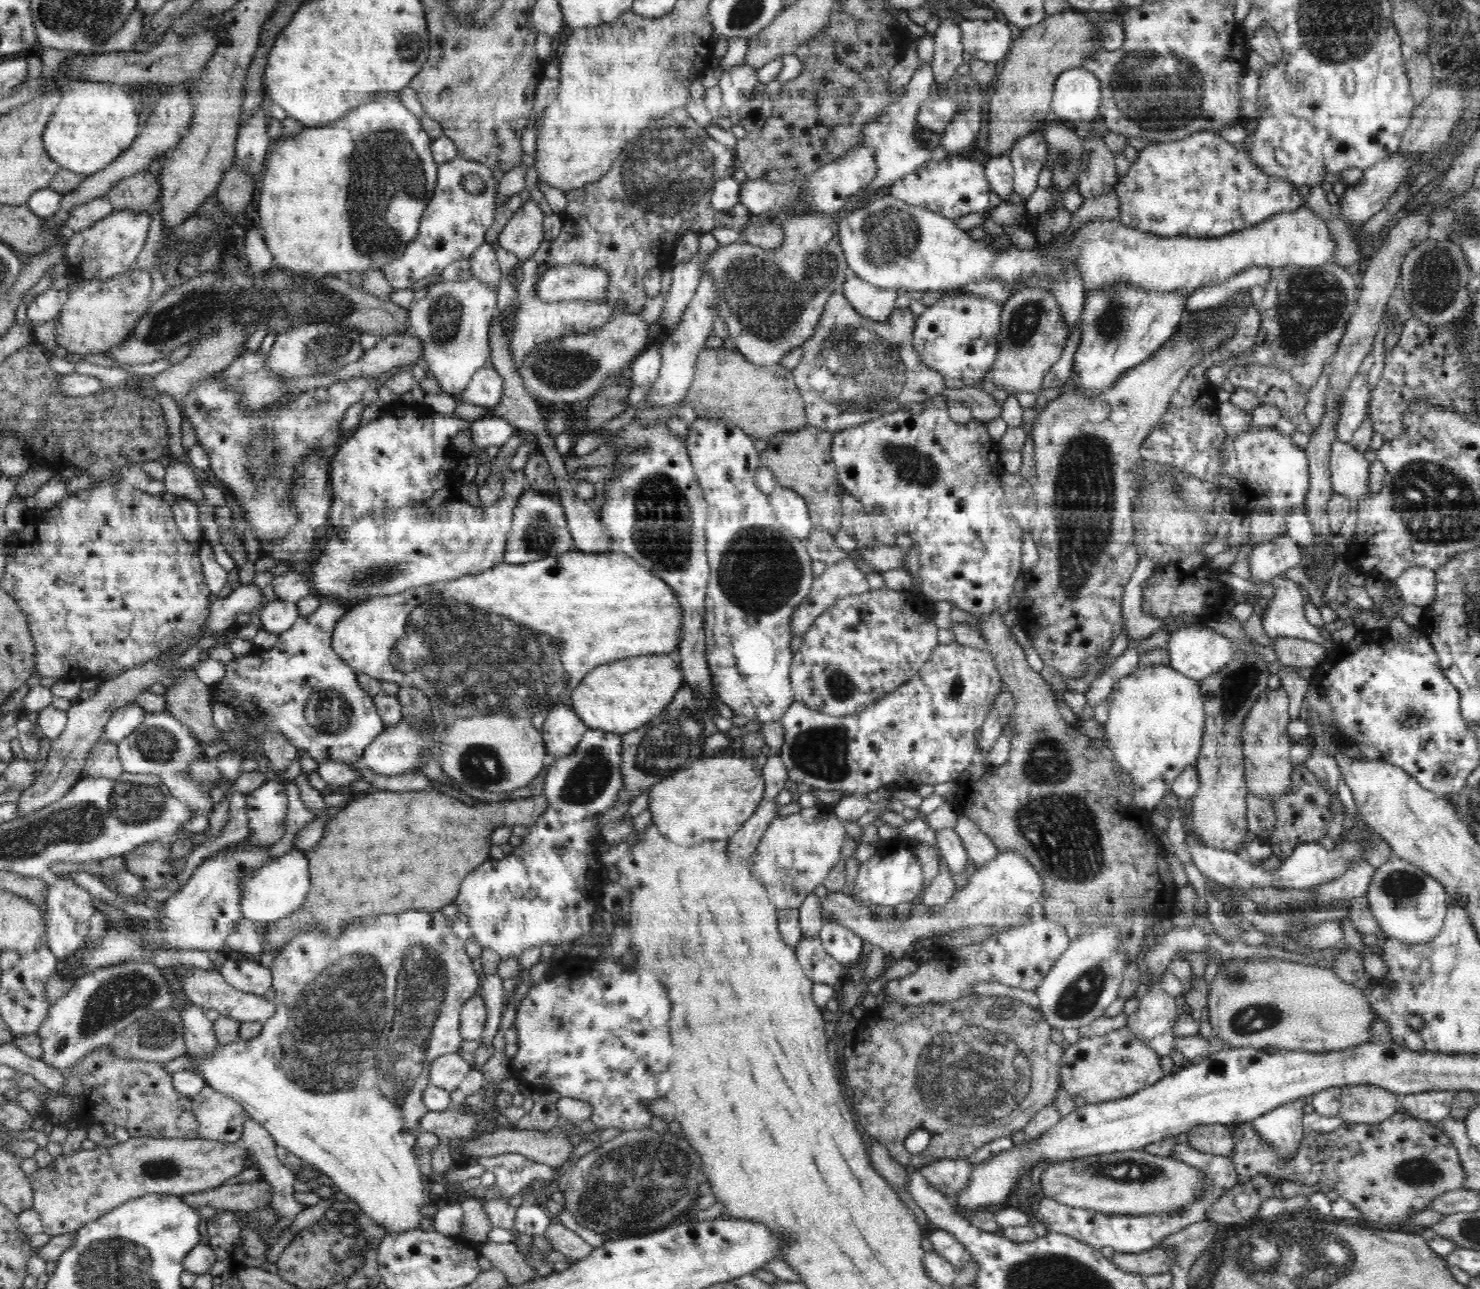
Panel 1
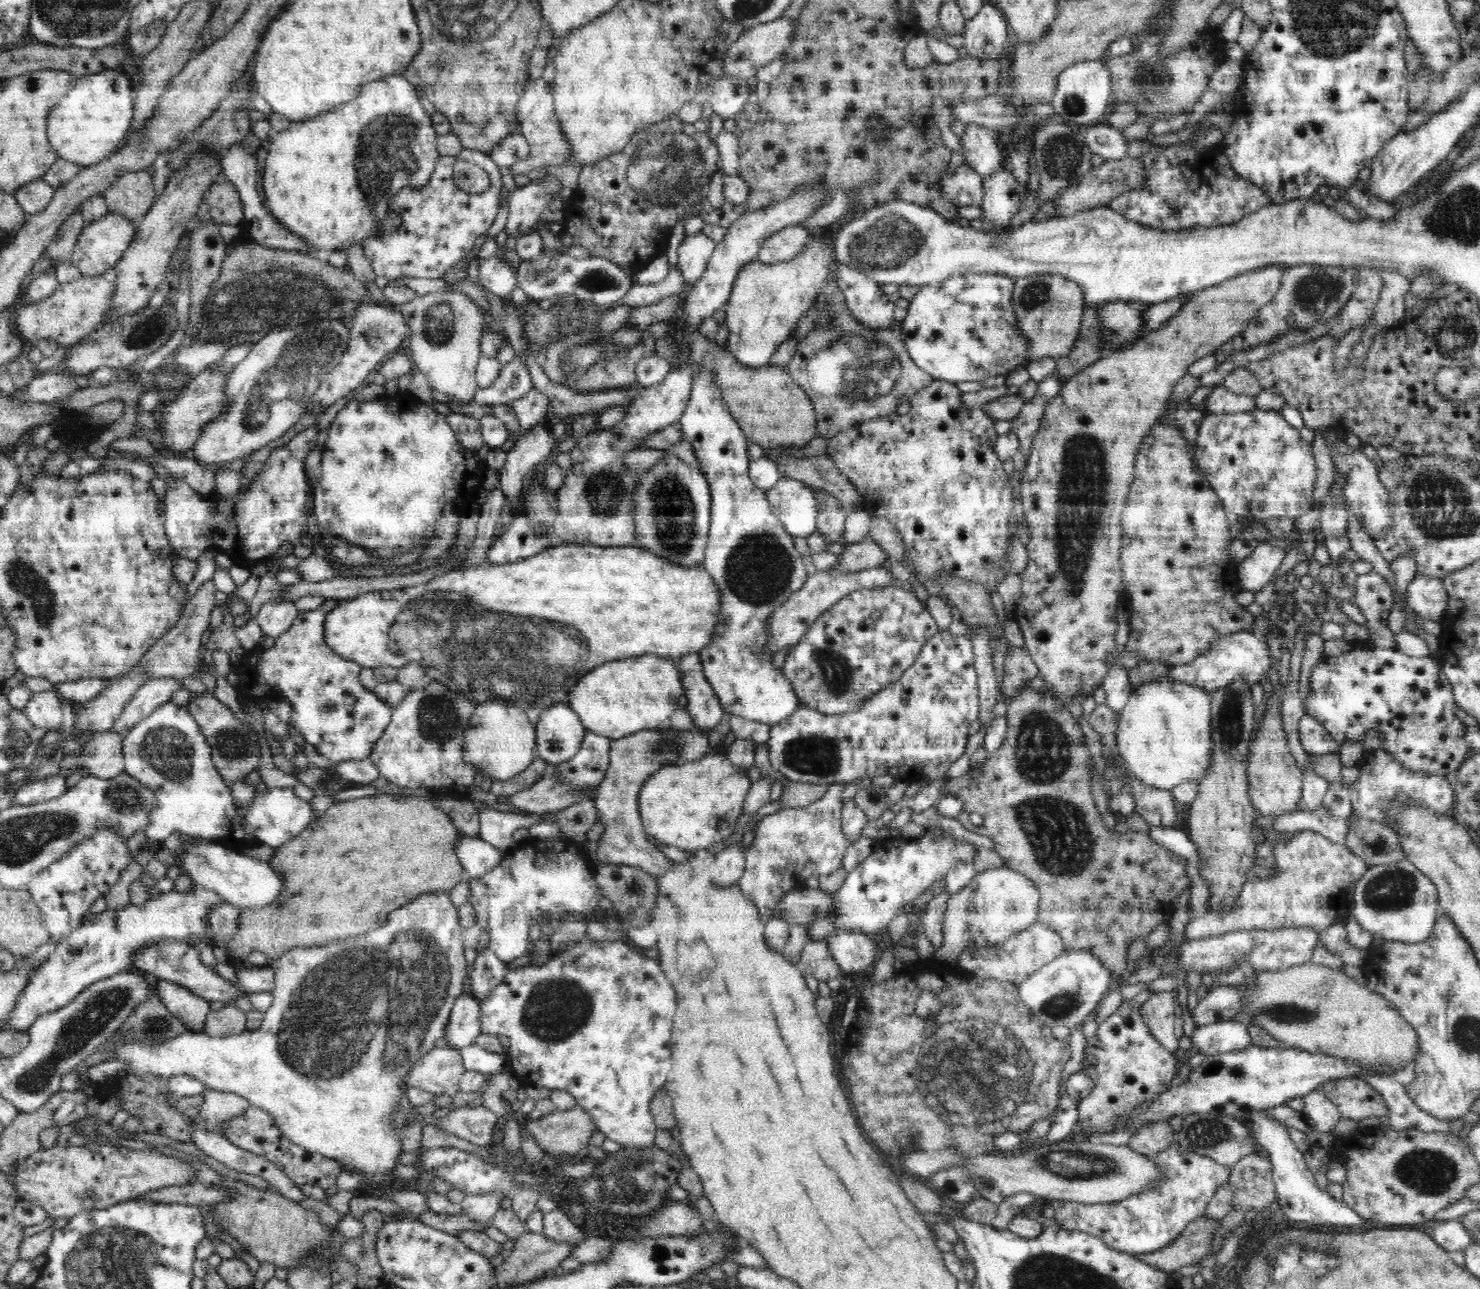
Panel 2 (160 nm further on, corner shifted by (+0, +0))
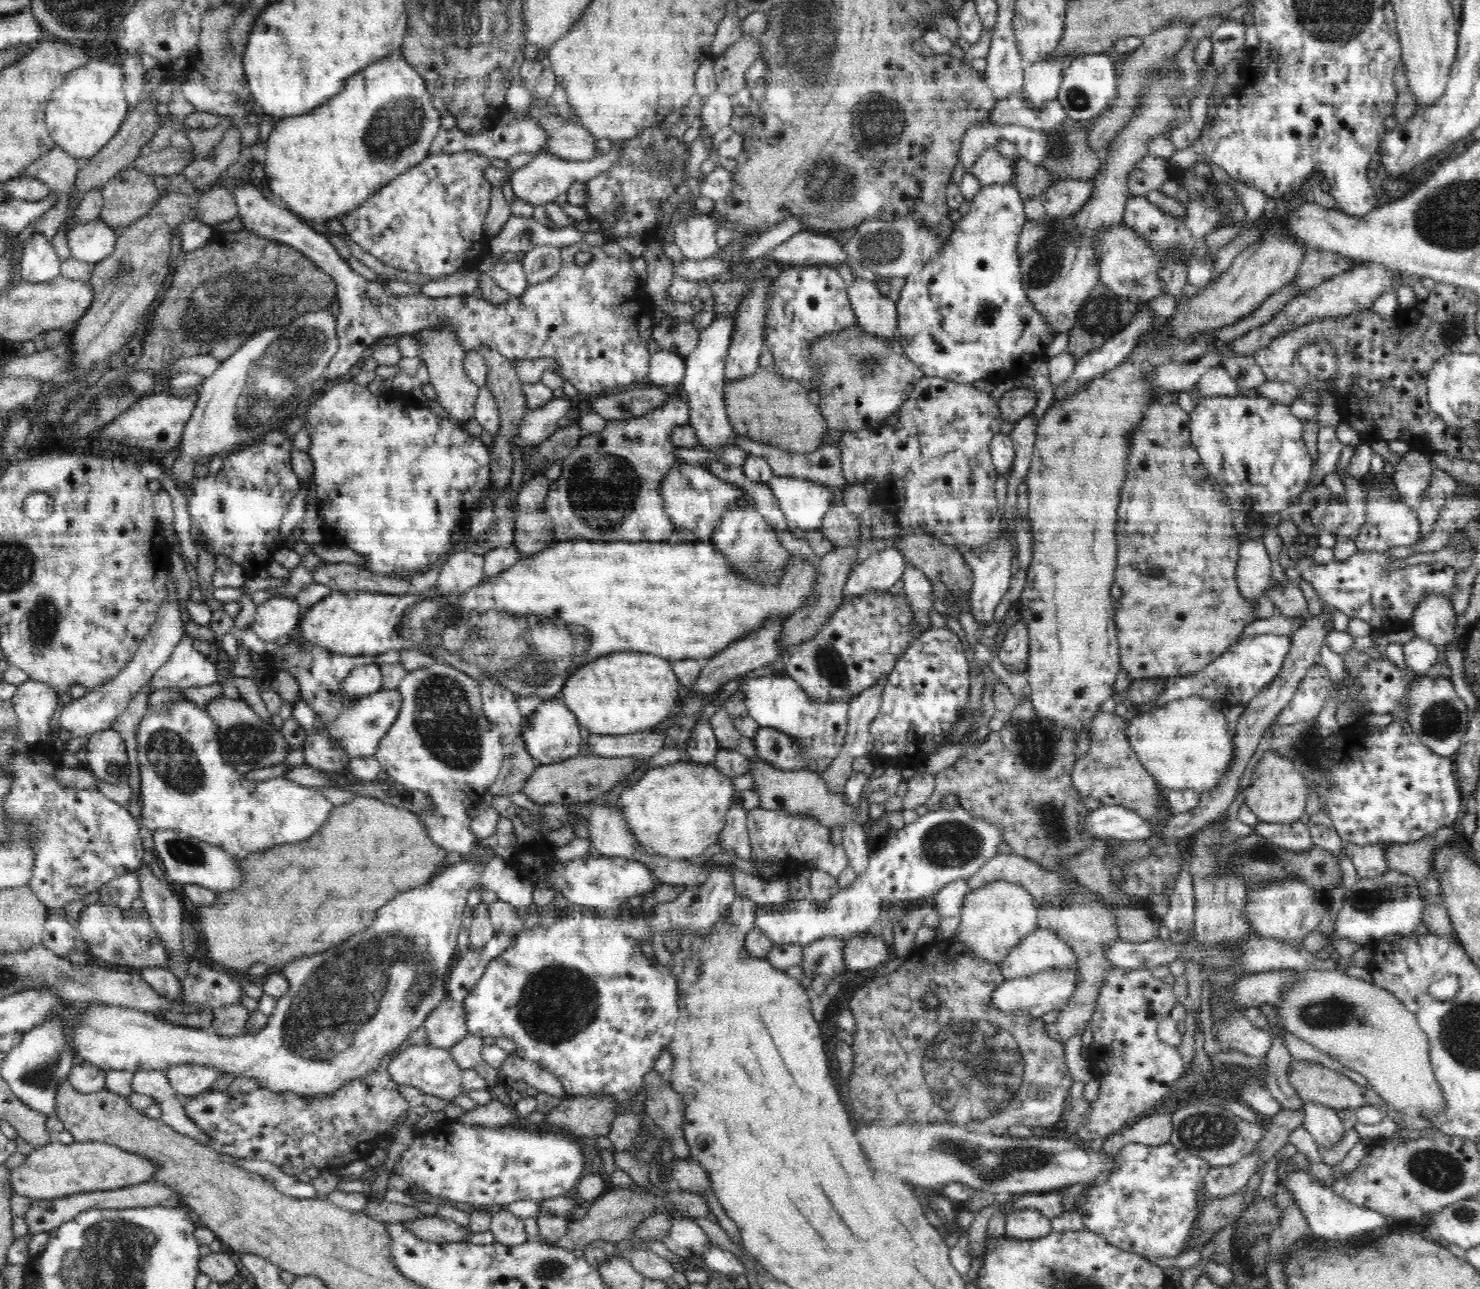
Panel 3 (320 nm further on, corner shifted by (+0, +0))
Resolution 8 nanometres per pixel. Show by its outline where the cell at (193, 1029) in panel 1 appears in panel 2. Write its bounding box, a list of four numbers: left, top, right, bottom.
[155,979,210,1031]

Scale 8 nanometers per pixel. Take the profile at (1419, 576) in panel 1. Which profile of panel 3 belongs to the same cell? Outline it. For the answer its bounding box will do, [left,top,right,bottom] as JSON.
[1410,594,1464,652]

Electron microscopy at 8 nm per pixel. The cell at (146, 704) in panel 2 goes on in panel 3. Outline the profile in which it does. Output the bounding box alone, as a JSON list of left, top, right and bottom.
[150,636,218,693]

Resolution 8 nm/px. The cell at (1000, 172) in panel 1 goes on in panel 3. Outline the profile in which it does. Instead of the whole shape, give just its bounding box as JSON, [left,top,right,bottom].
[895,183,1055,385]

